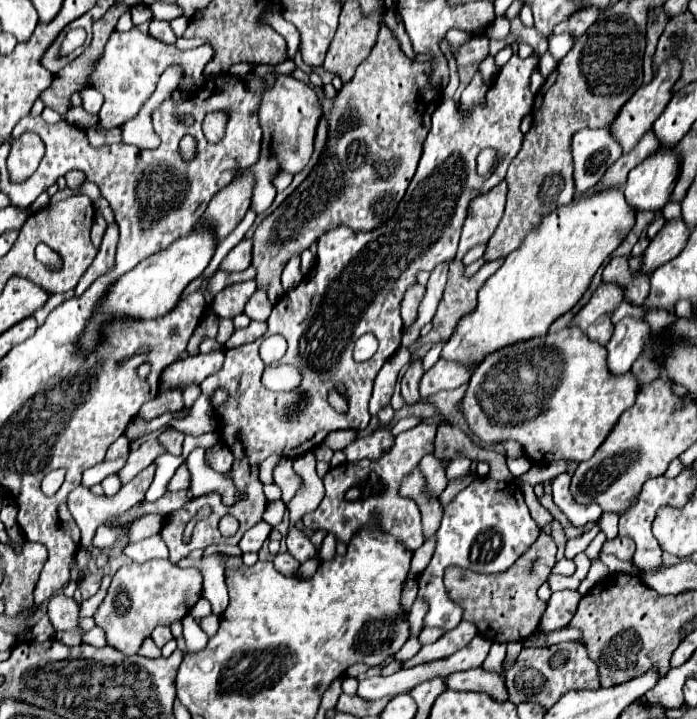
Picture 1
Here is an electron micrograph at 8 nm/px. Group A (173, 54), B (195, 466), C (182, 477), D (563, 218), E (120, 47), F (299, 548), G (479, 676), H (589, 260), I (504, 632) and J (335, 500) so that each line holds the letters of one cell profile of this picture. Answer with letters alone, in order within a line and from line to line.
A E
B
C
D H
F
G
I
J

